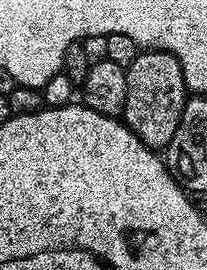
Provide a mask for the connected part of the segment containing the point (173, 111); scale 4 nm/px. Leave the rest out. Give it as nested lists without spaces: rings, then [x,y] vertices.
[[[143,50],[126,65],[127,89],[125,90],[125,110],[122,121],[128,130],[137,134],[145,146],[156,150],[166,150],[177,134],[177,122],[181,122],[183,107],[189,95],[187,83],[181,70],[181,62],[168,52]]]

